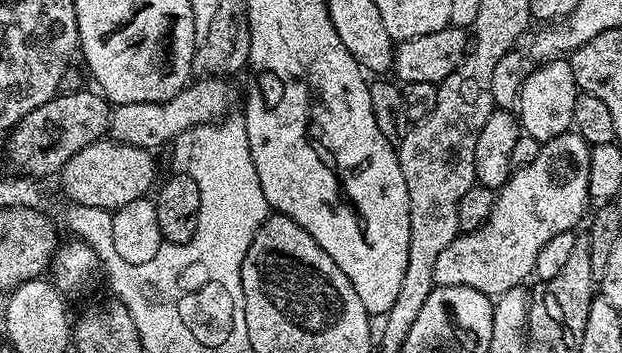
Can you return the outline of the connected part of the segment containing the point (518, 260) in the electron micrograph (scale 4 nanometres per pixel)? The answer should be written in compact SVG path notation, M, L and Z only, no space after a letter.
M568 130L556 140L543 145L541 155L535 157L525 168L516 169L511 178L498 189L491 213L481 227L460 233L445 246L437 256L434 266L436 287L445 285L469 285L478 292L497 298L515 286L522 285L527 276L534 273L537 255L549 239L562 232L578 229L579 219L589 212L589 166L592 145L575 130Z

